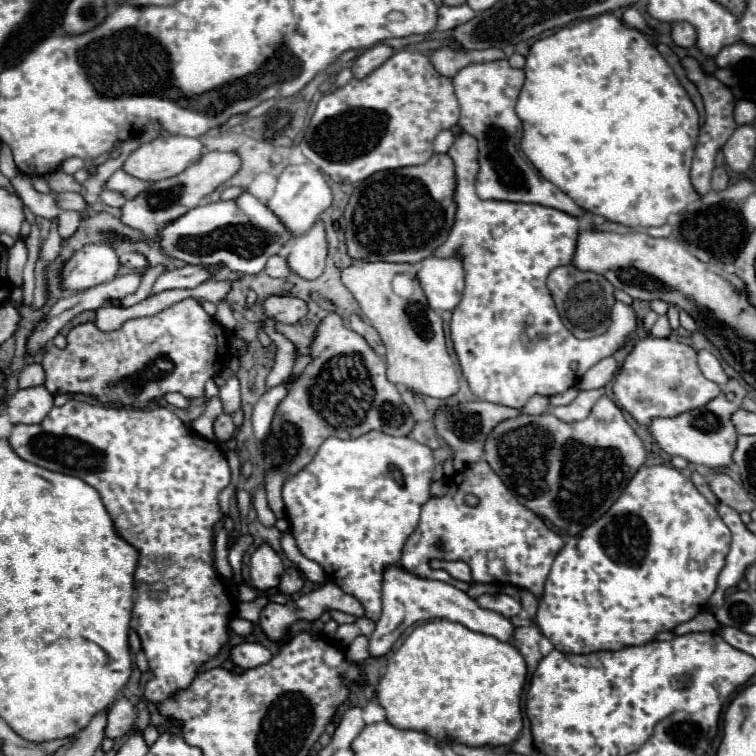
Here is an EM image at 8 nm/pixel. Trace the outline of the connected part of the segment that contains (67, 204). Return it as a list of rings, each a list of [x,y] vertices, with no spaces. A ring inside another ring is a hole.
[[[62,192],[62,194],[56,194],[56,204],[58,208],[62,210],[76,210],[76,212],[82,212],[84,208],[88,208],[84,204],[84,198],[76,192]]]

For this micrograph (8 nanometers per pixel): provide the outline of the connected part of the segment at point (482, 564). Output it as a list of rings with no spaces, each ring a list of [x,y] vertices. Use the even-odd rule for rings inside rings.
[[[484,460],[468,466],[450,480],[446,496],[430,498],[422,508],[422,518],[416,532],[408,538],[402,552],[402,568],[414,576],[440,580],[460,590],[468,590],[472,584],[512,584],[532,592],[536,598],[544,594],[544,582],[548,578],[554,552],[564,548],[560,534],[552,532],[540,516],[524,508],[504,486],[504,482],[484,464]],[[466,494],[476,494],[480,504],[470,508],[464,504]],[[442,540],[444,548],[436,548]],[[430,560],[464,560],[472,570],[472,582],[454,580],[446,570],[430,568]]]

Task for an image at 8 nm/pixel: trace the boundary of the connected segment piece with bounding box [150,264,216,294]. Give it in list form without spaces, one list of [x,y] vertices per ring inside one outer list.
[[[190,264],[182,266],[182,268],[174,268],[174,270],[158,276],[150,294],[158,294],[158,292],[170,290],[170,288],[196,288],[198,284],[208,280],[214,270],[216,268],[200,268],[200,266],[190,266]]]

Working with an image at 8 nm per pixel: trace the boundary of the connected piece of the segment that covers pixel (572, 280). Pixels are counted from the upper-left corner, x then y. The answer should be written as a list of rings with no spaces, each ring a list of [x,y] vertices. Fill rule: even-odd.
[[[574,264],[558,266],[548,276],[548,288],[552,292],[552,298],[556,302],[564,326],[576,338],[592,338],[606,332],[610,324],[610,310],[616,298],[614,298],[614,286],[602,274],[580,272]]]

